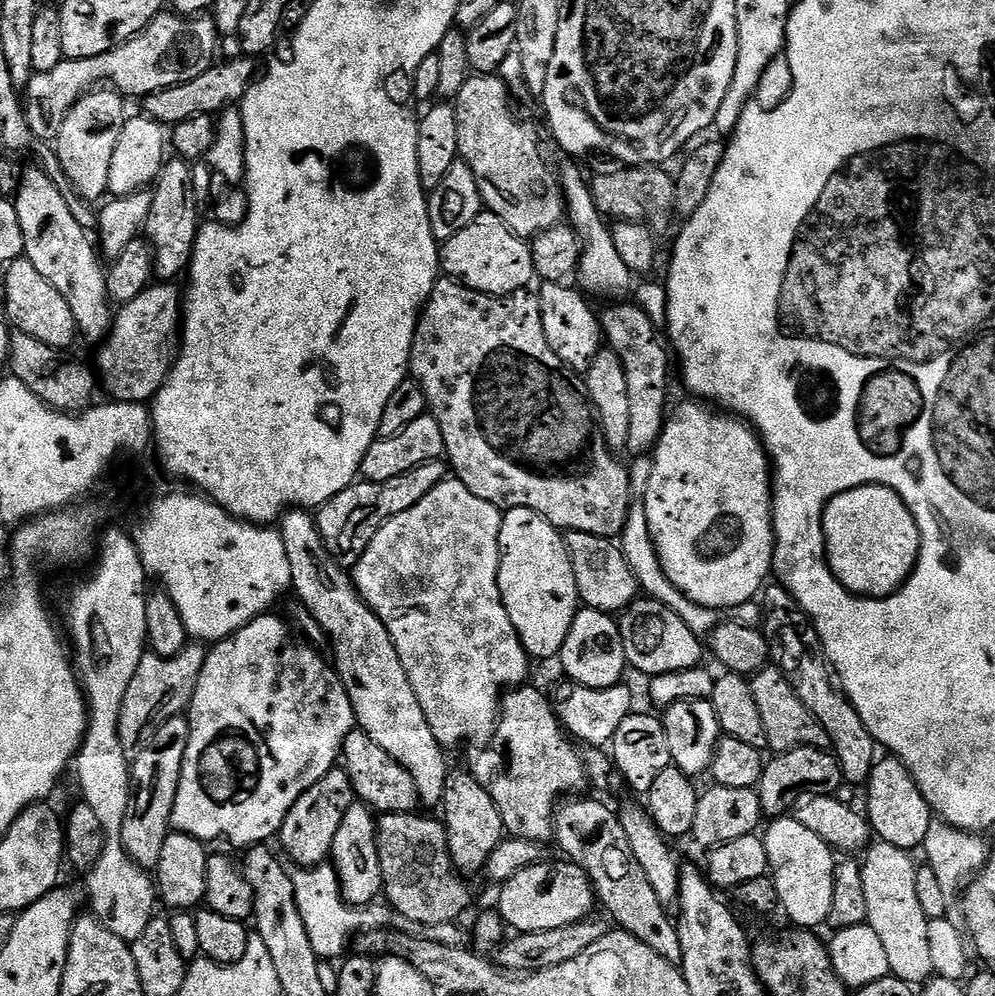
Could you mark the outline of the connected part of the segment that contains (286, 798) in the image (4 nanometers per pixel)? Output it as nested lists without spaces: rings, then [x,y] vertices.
[[[265,614],[256,616],[249,624],[242,626],[225,640],[217,640],[208,648],[208,657],[202,666],[202,674],[198,674],[198,686],[192,695],[192,702],[187,709],[188,724],[191,726],[190,746],[188,747],[188,760],[191,770],[185,771],[182,787],[178,798],[174,802],[172,826],[177,832],[184,832],[195,840],[209,842],[221,836],[232,844],[237,844],[240,850],[247,850],[253,846],[263,845],[268,839],[275,837],[280,831],[286,814],[298,802],[298,798],[310,786],[314,786],[326,774],[337,767],[344,751],[344,743],[348,735],[357,727],[356,715],[350,706],[350,694],[346,694],[346,686],[338,678],[335,667],[327,659],[320,657],[319,647],[306,642],[303,635],[292,633],[292,628],[280,616]]]

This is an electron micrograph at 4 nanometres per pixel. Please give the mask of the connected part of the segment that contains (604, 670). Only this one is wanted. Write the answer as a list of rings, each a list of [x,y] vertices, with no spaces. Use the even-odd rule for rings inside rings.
[[[581,607],[574,618],[574,626],[570,626],[570,634],[562,646],[558,657],[558,664],[564,667],[564,676],[569,680],[575,680],[578,684],[585,684],[591,688],[609,688],[621,683],[625,679],[624,668],[629,667],[626,658],[626,650],[622,642],[619,623],[609,613],[600,612],[597,608]]]

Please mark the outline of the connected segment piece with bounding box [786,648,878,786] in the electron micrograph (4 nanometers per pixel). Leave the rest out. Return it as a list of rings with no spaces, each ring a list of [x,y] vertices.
[[[808,648],[801,656],[796,656],[789,662],[788,668],[786,667],[788,681],[794,686],[798,698],[802,698],[802,702],[806,702],[808,709],[820,718],[822,726],[828,732],[828,739],[834,749],[836,759],[842,766],[845,781],[855,786],[867,785],[868,779],[872,777],[872,770],[878,763],[877,739],[864,724],[858,710],[854,710],[854,706],[843,691],[835,683],[832,685],[828,681],[829,665],[817,649],[816,652],[814,649]]]

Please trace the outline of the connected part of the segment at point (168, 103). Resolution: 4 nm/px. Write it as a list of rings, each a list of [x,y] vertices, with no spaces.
[[[239,58],[240,60],[228,60],[217,63],[206,74],[198,74],[190,82],[176,84],[172,88],[163,88],[161,92],[154,92],[150,96],[143,97],[143,115],[149,116],[165,126],[175,126],[186,122],[186,118],[195,116],[215,117],[226,108],[239,105],[248,92],[248,88],[257,79],[257,61],[252,58]]]

